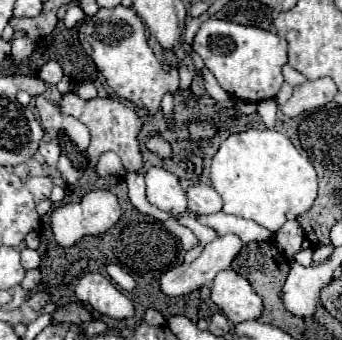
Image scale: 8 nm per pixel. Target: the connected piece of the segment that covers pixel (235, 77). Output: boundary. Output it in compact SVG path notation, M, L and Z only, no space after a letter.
M211 17L197 31L193 49L201 55L205 67L215 75L219 85L241 101L261 103L273 99L285 81L281 69L287 63L287 41L271 31Z

